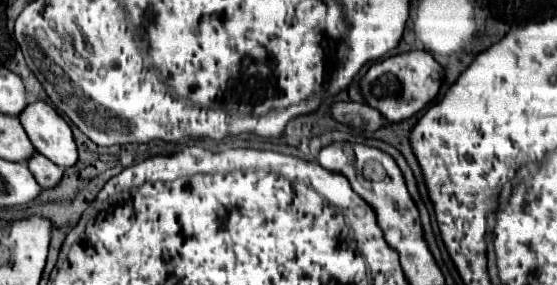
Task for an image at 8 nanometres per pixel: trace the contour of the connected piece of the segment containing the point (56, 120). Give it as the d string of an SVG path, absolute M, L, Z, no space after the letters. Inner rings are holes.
M45 102L29 104L21 112L19 120L39 154L61 168L71 168L77 164L79 156L73 132L53 106Z

